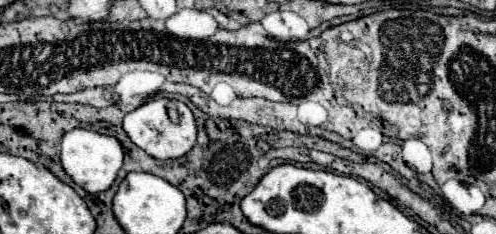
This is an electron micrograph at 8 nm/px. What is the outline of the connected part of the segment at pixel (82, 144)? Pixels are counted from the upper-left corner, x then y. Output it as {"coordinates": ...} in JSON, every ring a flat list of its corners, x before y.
{"coordinates":[[75,128,67,132,61,140,59,152,61,152,61,164,65,172,75,180,75,184,79,184,89,194,105,192,111,188,111,184,117,178,117,172,123,166,123,156,125,156,123,146,115,136,105,136,85,128]]}

